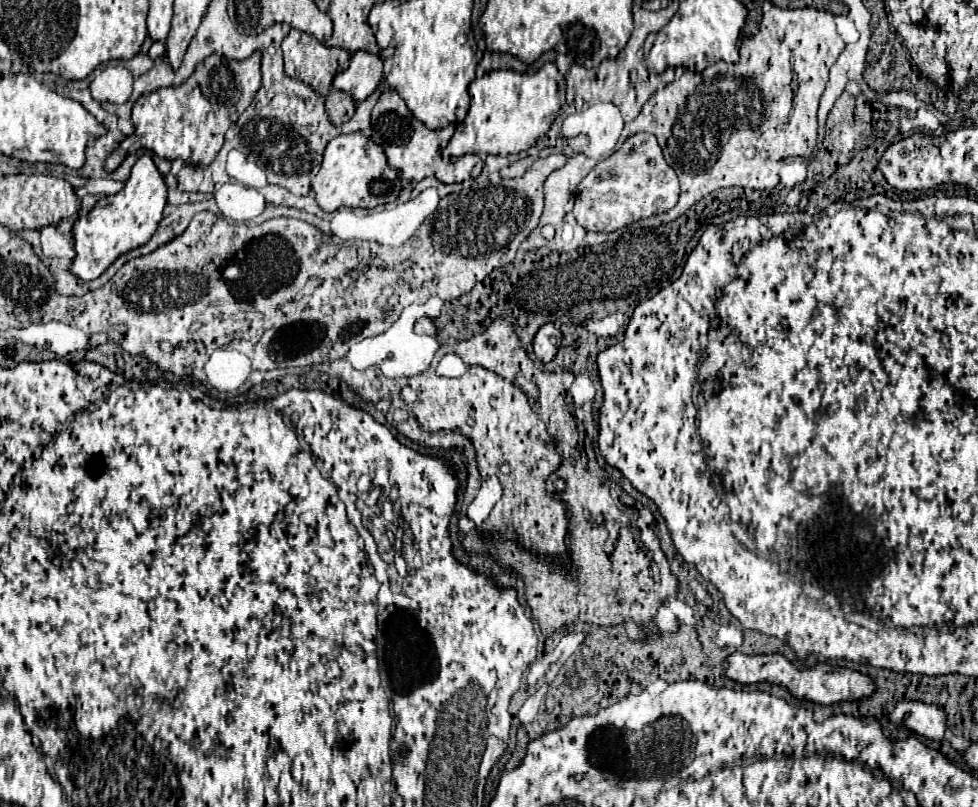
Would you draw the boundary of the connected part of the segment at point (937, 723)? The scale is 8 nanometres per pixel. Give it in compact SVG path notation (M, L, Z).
M896 702L888 718L894 724L900 724L910 732L930 740L942 740L946 728L944 712L938 706L924 702Z

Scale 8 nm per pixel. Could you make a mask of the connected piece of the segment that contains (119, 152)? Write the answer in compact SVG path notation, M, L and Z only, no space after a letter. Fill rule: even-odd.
M122 144L122 146L118 146L118 148L108 156L108 160L106 160L106 170L108 170L108 172L116 170L116 168L122 164L124 158L126 158L126 148L124 148L124 144Z

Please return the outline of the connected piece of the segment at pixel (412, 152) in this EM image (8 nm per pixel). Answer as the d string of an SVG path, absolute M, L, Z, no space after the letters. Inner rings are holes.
M396 90L382 92L382 96L378 98L378 102L372 110L372 136L370 136L370 140L384 148L386 158L388 158L388 166L394 168L400 174L400 178L420 182L422 178L434 176L445 184L461 183L456 182L454 176L450 174L452 172L450 164L456 158L447 161L442 158L440 152L440 148L444 144L448 144L452 134L454 134L454 126L448 126L444 130L428 130L420 120L414 118L414 114L406 108L400 94L396 94Z

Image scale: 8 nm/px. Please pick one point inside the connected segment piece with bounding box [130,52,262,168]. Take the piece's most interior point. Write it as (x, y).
(189, 121)

